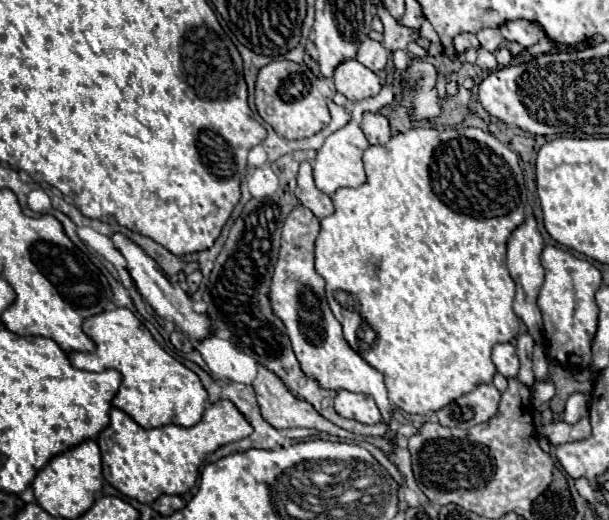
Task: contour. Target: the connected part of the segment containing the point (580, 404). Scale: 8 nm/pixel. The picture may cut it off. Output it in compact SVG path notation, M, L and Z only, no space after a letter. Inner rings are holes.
M572 394L566 402L564 420L568 424L576 424L586 414L588 414L588 396L586 394Z

